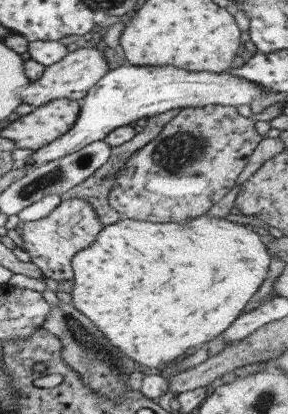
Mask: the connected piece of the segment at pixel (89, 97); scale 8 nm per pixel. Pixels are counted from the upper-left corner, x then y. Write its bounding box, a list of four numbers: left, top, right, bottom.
[26,63,269,168]

